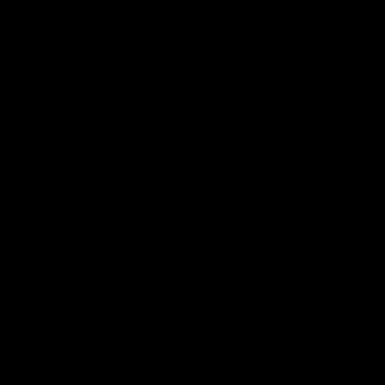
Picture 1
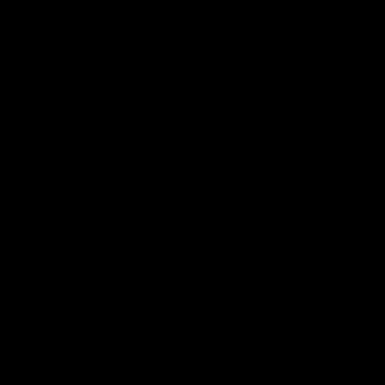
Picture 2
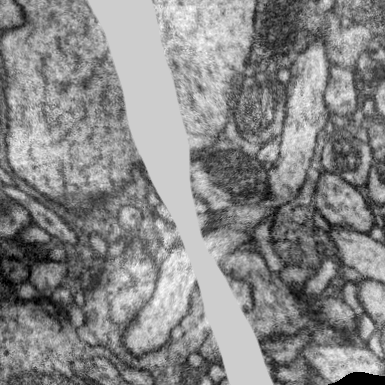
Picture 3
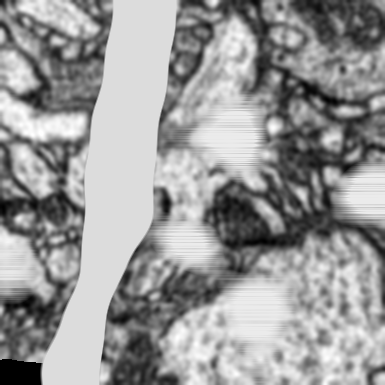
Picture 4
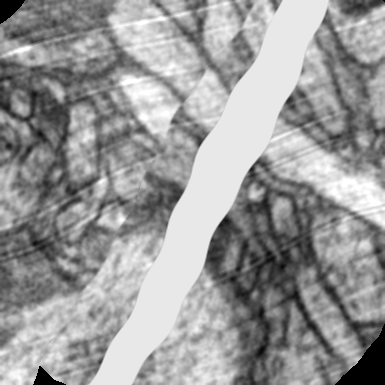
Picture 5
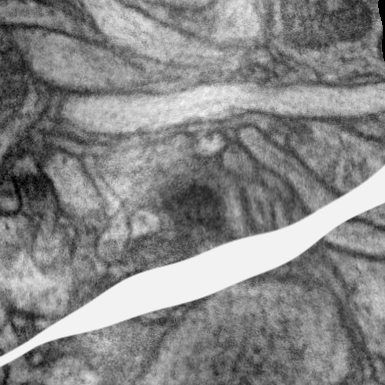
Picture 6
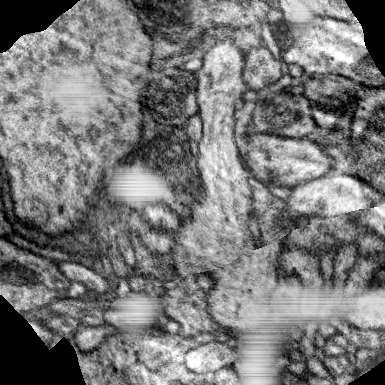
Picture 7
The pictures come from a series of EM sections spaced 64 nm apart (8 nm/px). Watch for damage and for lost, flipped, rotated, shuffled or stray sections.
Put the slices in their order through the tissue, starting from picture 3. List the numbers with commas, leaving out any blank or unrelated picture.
3, 7, 4, 6, 5

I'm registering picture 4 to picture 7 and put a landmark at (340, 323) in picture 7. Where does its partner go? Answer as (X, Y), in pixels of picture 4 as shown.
(88, 17)

